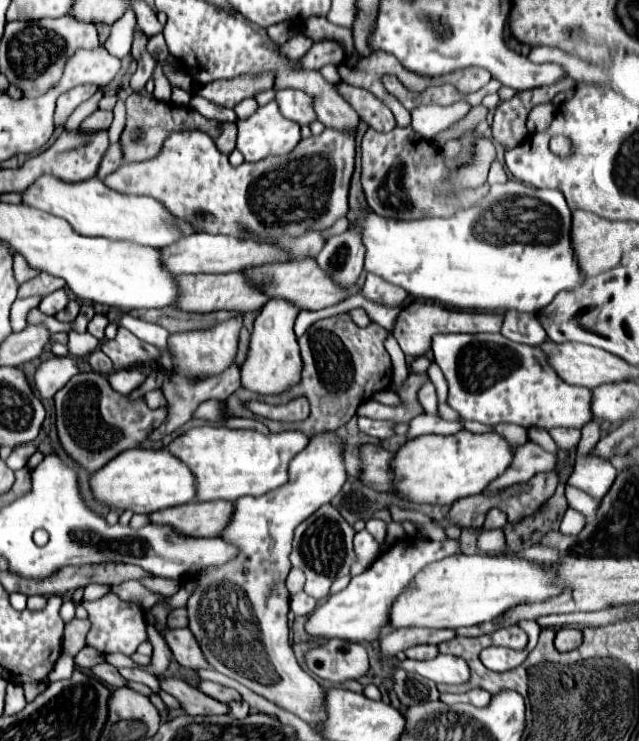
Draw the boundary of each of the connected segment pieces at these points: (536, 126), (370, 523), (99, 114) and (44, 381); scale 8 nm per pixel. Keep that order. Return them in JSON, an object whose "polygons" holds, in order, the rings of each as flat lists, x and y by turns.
{"polygons":[[[551,102,535,106,527,118,527,130,531,134,539,134,539,130,547,130,549,122,553,122,553,114,555,114,555,106]],[[374,518,367,520,367,530,377,538,379,544,385,542,385,536,387,536,387,524,385,524,383,520]],[[95,110,89,118,83,120,81,130,83,132,97,132,97,130,107,130,113,122,113,112,111,110]],[[53,356,51,360,45,360,39,370,35,372,35,388,39,392,39,396,43,398,53,398,55,392,59,388,63,388,71,376,75,376,79,372,77,368,77,362,69,356,65,358,57,358]]]}

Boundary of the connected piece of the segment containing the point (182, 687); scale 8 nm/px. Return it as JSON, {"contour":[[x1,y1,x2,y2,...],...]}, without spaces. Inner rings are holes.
{"contour":[[169,678,169,680,161,680,161,690,173,694,183,708,187,710,187,714,201,714,201,716,211,716,211,714,229,714,229,706,221,704,209,696,205,696,203,692,199,692,197,688,185,684,183,680,177,678]]}

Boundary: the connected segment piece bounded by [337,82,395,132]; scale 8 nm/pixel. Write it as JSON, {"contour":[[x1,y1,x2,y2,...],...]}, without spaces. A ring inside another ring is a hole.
{"contour":[[344,82,337,84,341,96,357,110,359,118,377,132,389,132,395,128,393,114,385,108,381,100,377,100,373,94,369,94,363,88,357,88]]}

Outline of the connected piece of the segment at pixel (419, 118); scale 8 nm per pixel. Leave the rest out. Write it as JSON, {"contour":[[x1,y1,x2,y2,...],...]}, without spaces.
{"contour":[[451,104,451,106,419,106,411,110,411,128,423,138,439,134,443,128,449,128,453,122,461,120,471,110,469,104]]}

